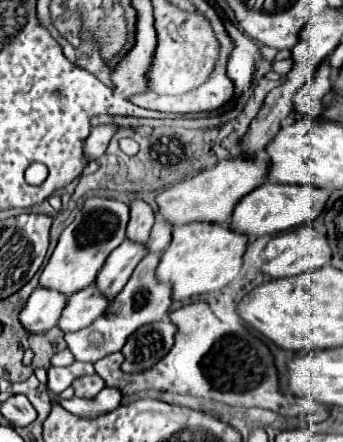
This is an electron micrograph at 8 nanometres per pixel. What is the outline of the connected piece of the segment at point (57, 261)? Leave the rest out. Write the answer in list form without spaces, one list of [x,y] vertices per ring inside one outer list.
[[[89,197],[75,219],[63,229],[59,243],[41,271],[39,285],[57,289],[65,295],[73,295],[95,283],[99,269],[103,267],[109,253],[125,241],[125,227],[129,221],[129,207],[117,199]]]

